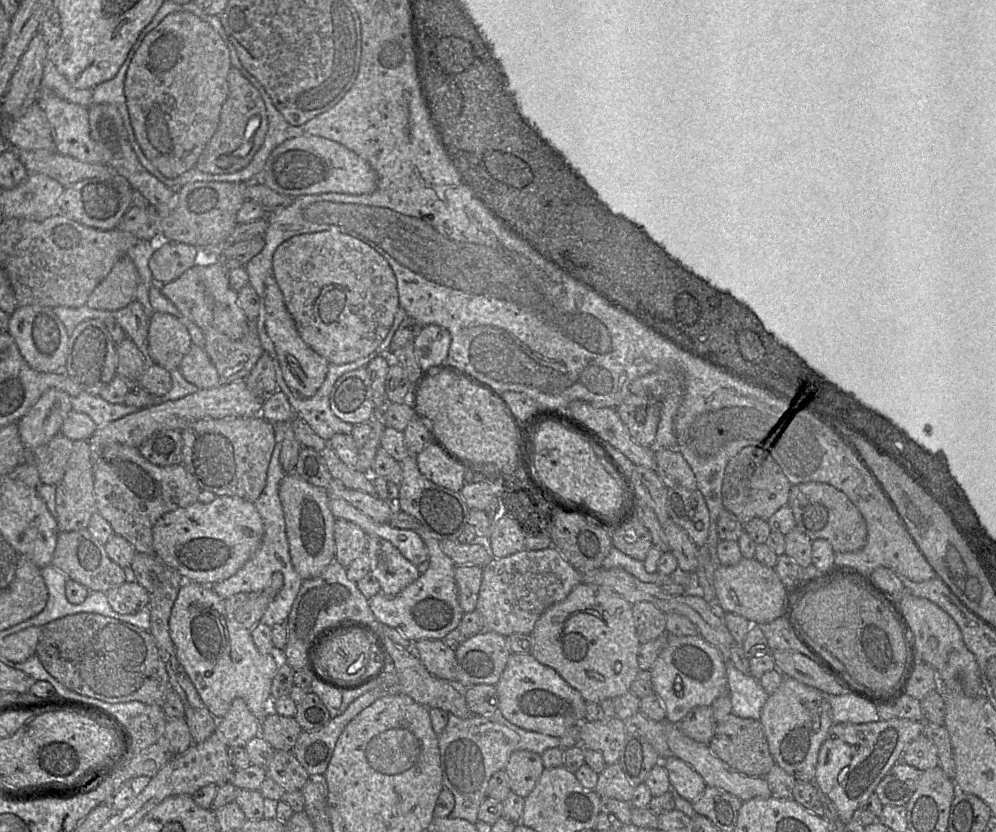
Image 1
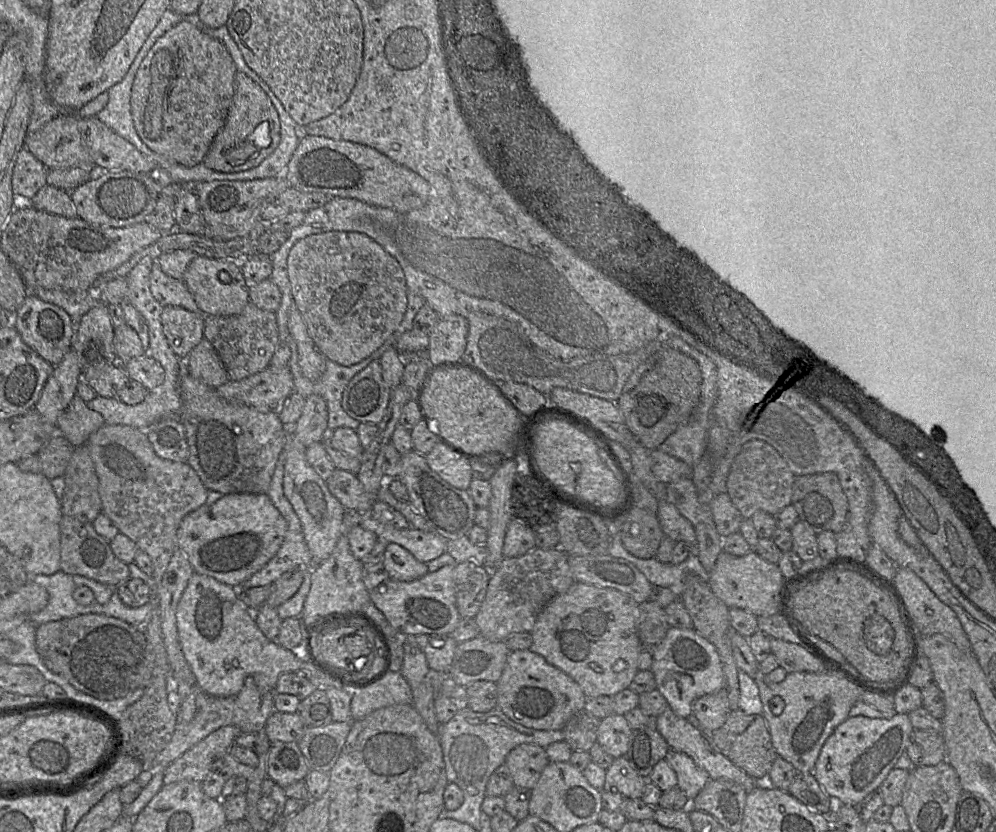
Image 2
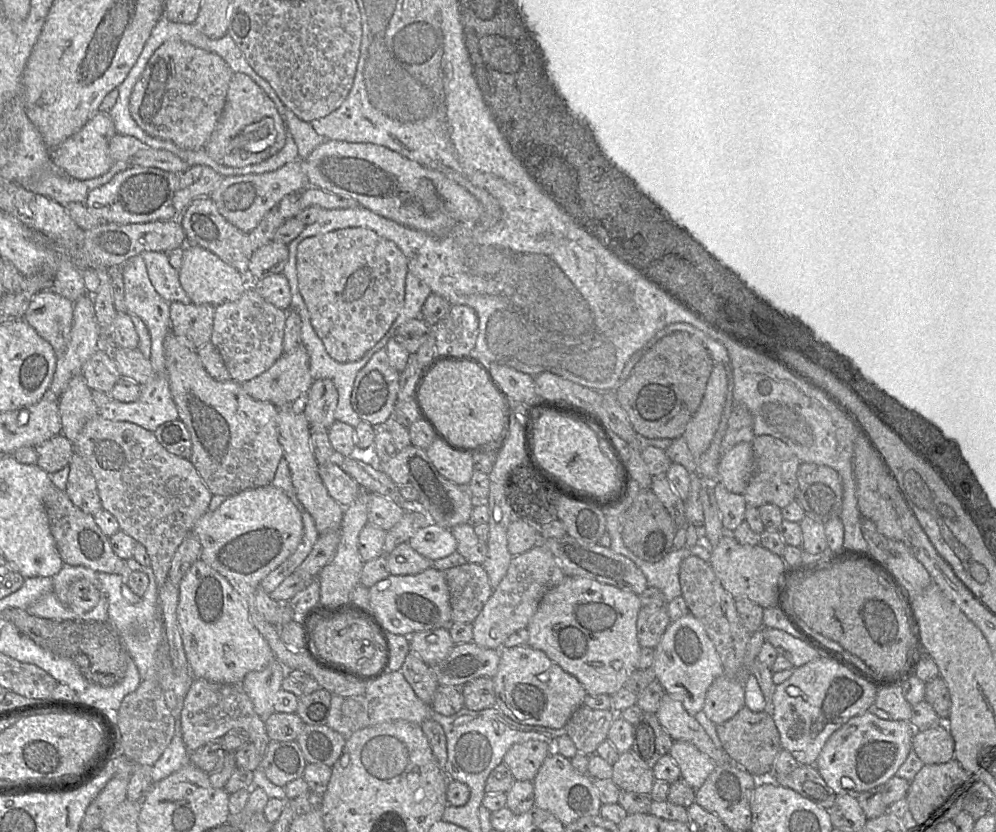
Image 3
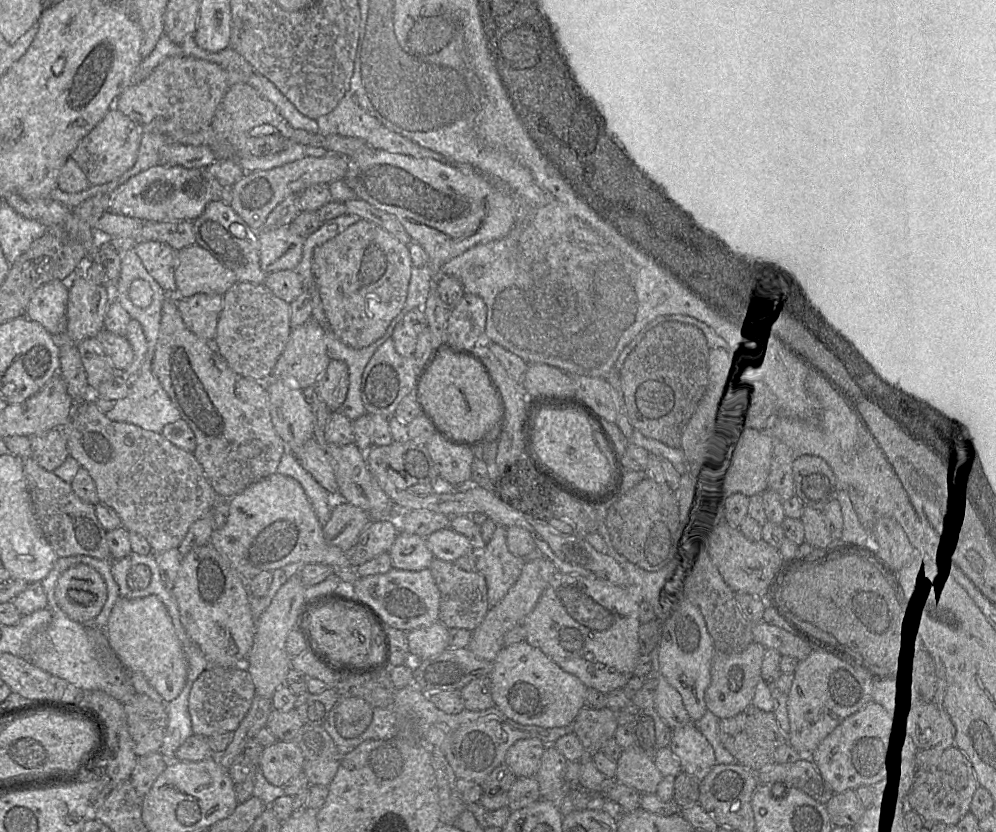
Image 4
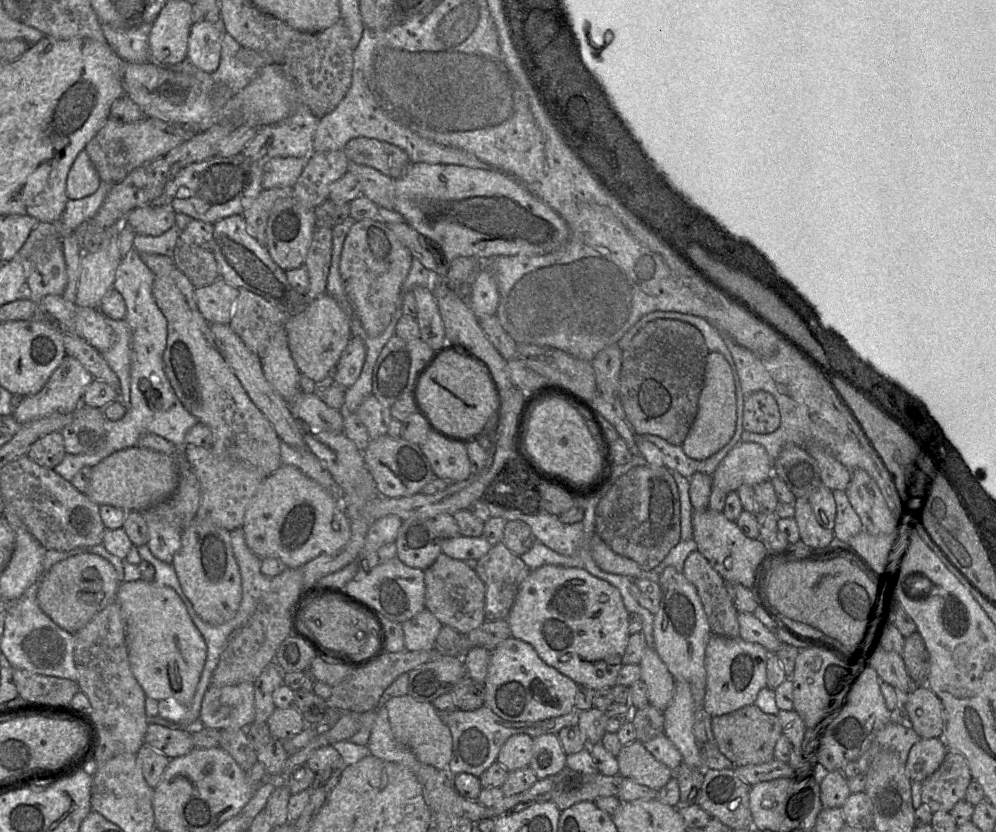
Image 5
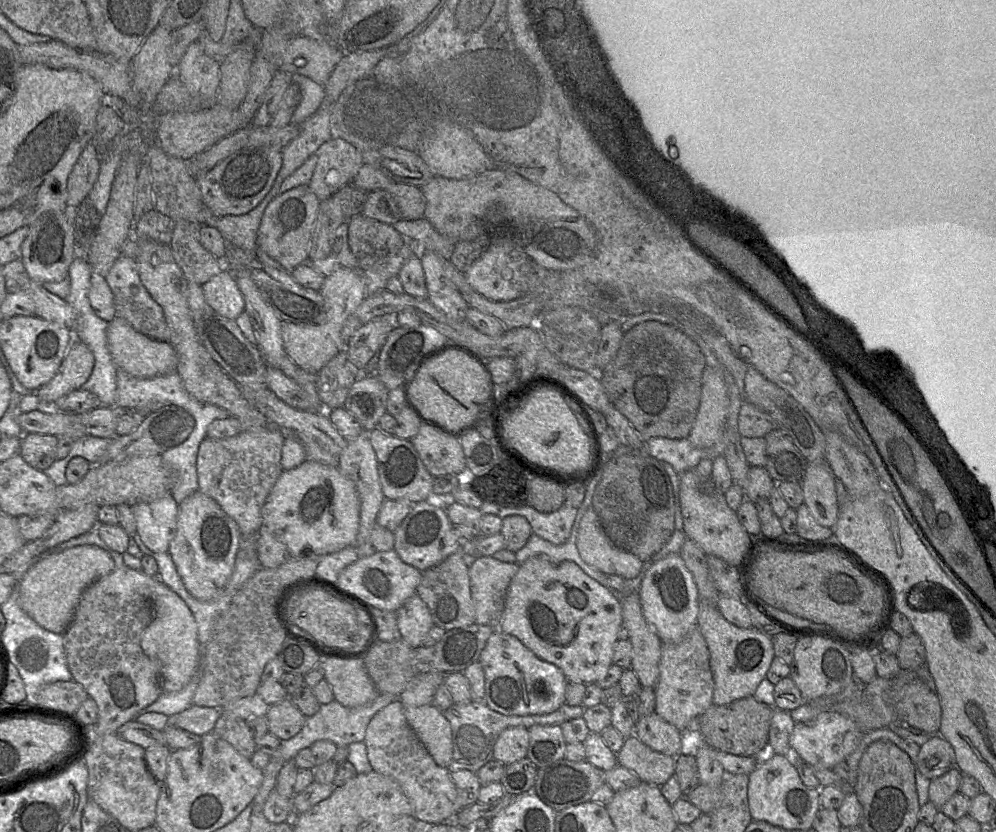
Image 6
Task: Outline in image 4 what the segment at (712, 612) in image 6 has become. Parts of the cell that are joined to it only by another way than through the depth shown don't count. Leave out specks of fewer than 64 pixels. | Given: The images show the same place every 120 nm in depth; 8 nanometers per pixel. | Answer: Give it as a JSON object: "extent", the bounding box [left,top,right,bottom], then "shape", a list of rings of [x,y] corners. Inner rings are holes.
{"extent":[705,641,765,719],"shape":[[[753,641],[738,654],[728,655],[715,651],[711,664],[711,682],[705,692],[708,711],[718,719],[726,719],[751,705],[757,683],[761,679],[761,663],[765,650],[763,645]]]}

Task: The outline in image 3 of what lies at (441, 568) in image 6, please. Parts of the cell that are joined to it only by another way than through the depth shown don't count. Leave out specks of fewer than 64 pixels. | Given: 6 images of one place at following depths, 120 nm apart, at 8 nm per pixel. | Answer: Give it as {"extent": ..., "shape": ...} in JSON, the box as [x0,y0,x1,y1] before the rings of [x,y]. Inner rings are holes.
{"extent":[444,563,493,623],"shape":[[[468,563],[444,571],[449,588],[451,621],[471,623],[490,598],[493,589],[484,567]]]}

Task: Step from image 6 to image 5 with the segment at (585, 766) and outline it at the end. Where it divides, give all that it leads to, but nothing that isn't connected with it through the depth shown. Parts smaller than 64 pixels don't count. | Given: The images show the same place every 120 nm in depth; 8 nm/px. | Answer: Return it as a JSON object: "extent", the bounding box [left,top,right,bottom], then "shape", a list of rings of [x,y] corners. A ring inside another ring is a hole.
{"extent":[551,767,622,811],"shape":[[[568,767],[553,777],[551,800],[562,811],[581,801],[594,801],[598,797],[617,796],[622,776],[601,773],[586,774]]]}

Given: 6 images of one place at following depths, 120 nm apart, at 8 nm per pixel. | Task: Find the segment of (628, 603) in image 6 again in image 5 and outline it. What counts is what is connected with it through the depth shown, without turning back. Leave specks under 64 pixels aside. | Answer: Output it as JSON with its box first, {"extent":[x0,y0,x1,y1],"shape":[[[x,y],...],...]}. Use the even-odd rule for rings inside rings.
{"extent":[638,647,675,712],"shape":[[[646,647],[638,664],[646,684],[649,704],[663,712],[672,700],[675,679],[654,648]]]}

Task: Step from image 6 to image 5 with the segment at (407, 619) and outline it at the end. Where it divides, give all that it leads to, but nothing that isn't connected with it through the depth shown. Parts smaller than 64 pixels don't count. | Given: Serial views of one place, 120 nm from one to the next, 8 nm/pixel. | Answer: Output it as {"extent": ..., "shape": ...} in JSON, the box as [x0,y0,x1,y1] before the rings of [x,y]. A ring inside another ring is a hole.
{"extent":[401,609,443,650],"shape":[[[427,609],[401,623],[404,632],[405,650],[434,650],[437,636],[443,624]]]}

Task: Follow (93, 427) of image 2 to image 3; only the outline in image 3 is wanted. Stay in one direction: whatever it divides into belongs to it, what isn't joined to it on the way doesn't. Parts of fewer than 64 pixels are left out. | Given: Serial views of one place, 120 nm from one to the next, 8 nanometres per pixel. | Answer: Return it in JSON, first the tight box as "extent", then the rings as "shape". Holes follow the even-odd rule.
{"extent":[58,373,98,443],"shape":[[[82,373],[73,376],[58,398],[61,434],[74,443],[84,424],[98,413]]]}

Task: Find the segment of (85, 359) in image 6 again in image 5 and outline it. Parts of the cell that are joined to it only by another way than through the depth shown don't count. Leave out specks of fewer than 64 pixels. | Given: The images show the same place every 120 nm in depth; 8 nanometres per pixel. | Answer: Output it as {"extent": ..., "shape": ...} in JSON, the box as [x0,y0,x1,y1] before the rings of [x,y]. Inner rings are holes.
{"extent":[11,355,94,425],"shape":[[[67,355],[44,387],[35,395],[23,397],[11,415],[20,424],[25,425],[53,413],[73,413],[81,404],[83,394],[93,380],[94,377],[76,358]]]}

